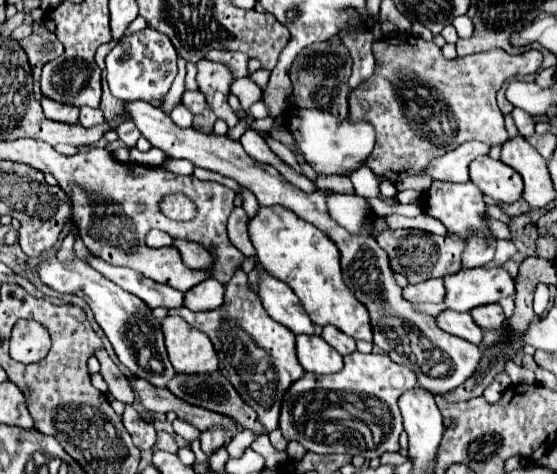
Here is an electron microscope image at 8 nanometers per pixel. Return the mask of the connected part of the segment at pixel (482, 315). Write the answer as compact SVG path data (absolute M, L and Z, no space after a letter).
M486 304L486 306L478 306L472 312L474 322L482 328L482 330L494 330L500 328L504 324L504 312L500 308L500 304Z

